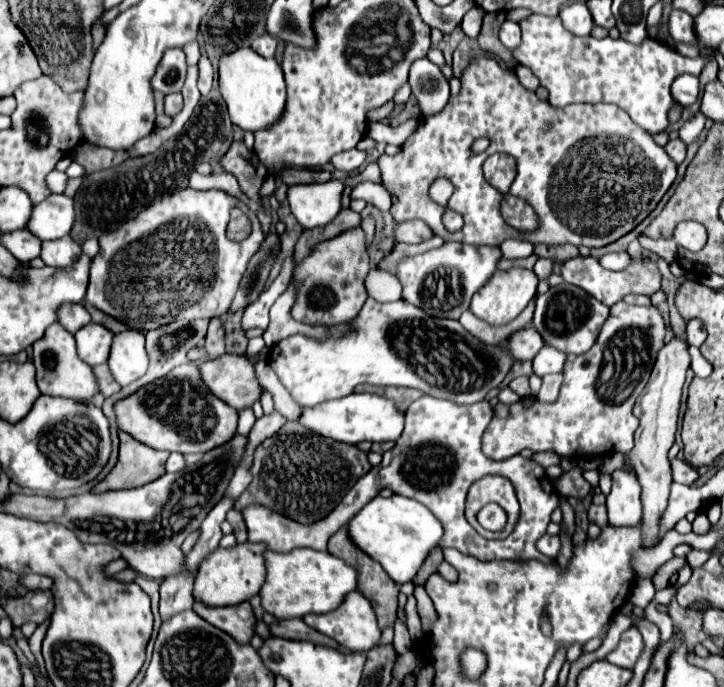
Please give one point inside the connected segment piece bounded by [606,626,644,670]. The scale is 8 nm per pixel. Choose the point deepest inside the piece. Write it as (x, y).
(626, 655)

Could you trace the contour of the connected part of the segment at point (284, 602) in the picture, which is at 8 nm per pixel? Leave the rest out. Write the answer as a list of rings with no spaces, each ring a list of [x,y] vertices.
[[[294,548],[288,554],[264,552],[266,558],[266,580],[260,588],[262,608],[282,618],[302,618],[310,612],[326,614],[336,610],[348,592],[356,590],[358,572],[344,560],[332,556],[330,552],[320,552],[312,548]]]

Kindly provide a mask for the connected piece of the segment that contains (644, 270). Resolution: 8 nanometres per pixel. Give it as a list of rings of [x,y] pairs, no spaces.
[[[588,256],[588,258],[572,258],[566,264],[562,264],[560,268],[560,276],[564,278],[564,282],[580,286],[582,290],[586,290],[588,294],[592,294],[594,298],[598,298],[602,304],[606,306],[614,306],[616,302],[620,302],[626,294],[654,294],[660,288],[660,272],[656,270],[656,266],[652,262],[642,262],[642,260],[634,260],[630,268],[626,268],[624,272],[612,272],[606,270],[598,264],[596,256]]]

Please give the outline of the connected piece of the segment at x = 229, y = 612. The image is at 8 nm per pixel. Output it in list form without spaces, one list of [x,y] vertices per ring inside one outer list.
[[[242,602],[232,608],[204,608],[204,604],[194,604],[194,610],[212,626],[228,632],[236,642],[250,644],[256,628],[256,618],[250,602]]]

